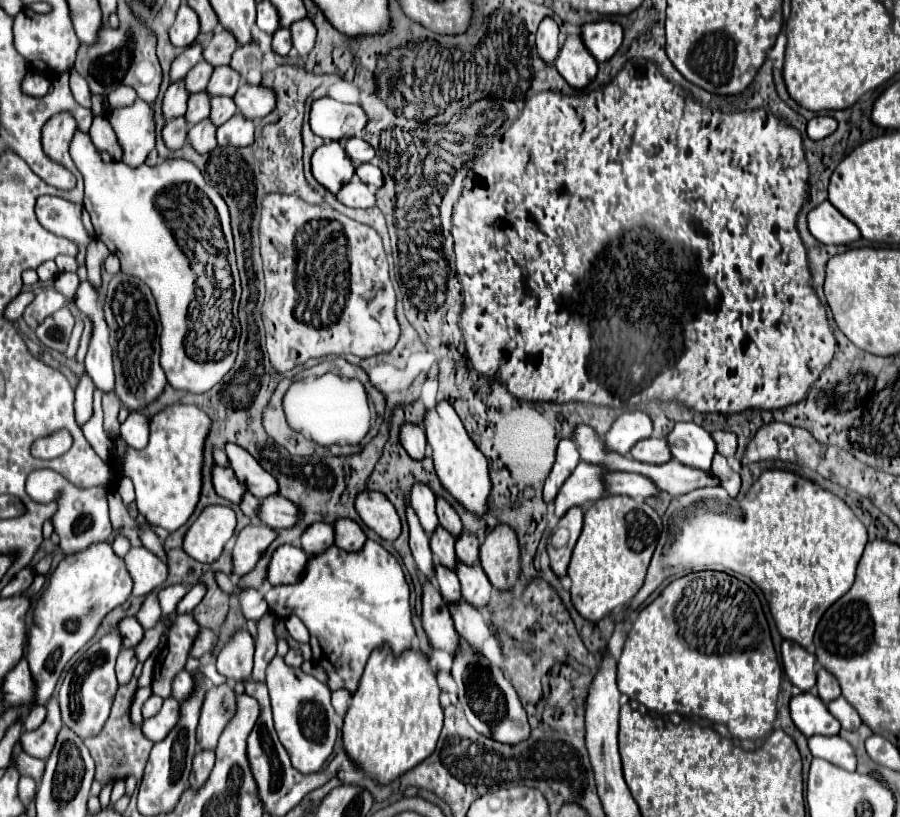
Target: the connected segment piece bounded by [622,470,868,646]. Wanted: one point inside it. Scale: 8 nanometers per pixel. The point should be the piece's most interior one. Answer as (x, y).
(800, 543)

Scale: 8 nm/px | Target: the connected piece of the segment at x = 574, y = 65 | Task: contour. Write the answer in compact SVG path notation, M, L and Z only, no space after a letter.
M568 34L554 66L564 76L564 80L574 88L588 86L598 72L598 62L584 46L580 34Z

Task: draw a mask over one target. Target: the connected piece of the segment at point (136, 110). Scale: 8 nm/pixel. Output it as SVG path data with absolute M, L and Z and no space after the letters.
M136 100L128 108L110 108L108 122L112 124L112 130L122 148L122 162L132 168L144 164L148 152L154 150L156 144L152 108L144 100Z

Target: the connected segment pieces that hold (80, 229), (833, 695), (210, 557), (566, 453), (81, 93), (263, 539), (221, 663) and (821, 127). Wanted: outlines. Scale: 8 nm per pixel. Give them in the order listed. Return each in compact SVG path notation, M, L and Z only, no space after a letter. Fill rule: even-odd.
M40 196L36 202L38 222L56 236L66 236L80 246L78 262L84 262L86 244L94 238L90 216L82 204L74 204L56 196Z
M824 668L818 672L816 688L818 688L818 696L822 698L824 704L828 704L828 702L832 702L832 700L836 700L840 696L838 680L828 670L824 670Z
M206 506L200 516L192 522L190 530L184 534L184 550L188 550L190 558L198 562L212 564L218 560L218 556L224 550L224 544L234 536L234 526L236 526L236 514L228 506Z
M570 438L560 440L558 450L556 450L556 462L554 462L552 472L546 478L546 486L544 486L544 500L546 502L554 500L560 486L566 482L566 478L578 466L578 462L580 462L580 454L578 454L578 446L574 444L574 440L570 440Z
M72 68L70 70L70 90L72 90L72 96L78 104L82 104L84 108L90 108L90 90L88 90L88 84L86 80Z
M250 524L240 530L236 536L236 546L232 550L232 574L238 578L248 574L274 538L276 532L264 524Z
M236 630L228 644L220 650L216 658L216 668L222 676L236 682L246 682L252 674L254 638L248 630Z
M816 116L808 120L808 136L812 140L822 140L836 130L836 120L832 116Z

